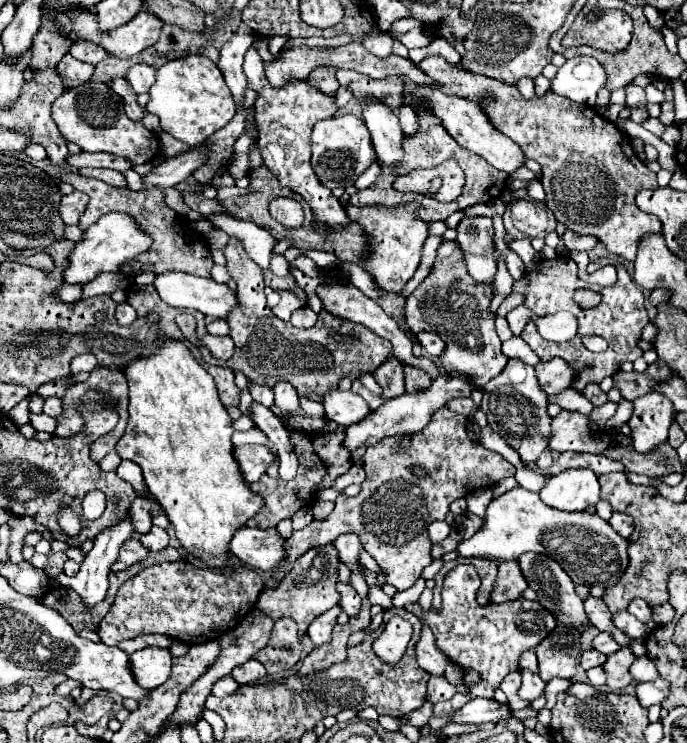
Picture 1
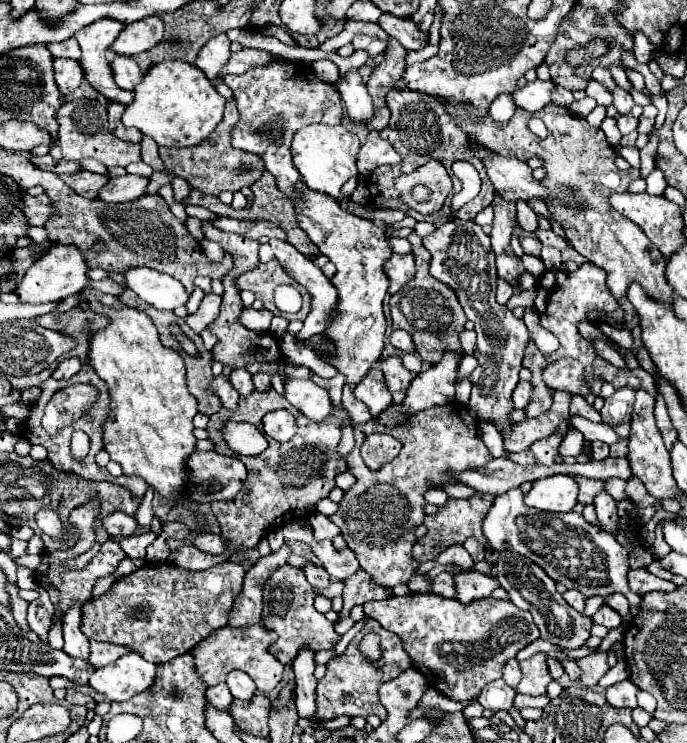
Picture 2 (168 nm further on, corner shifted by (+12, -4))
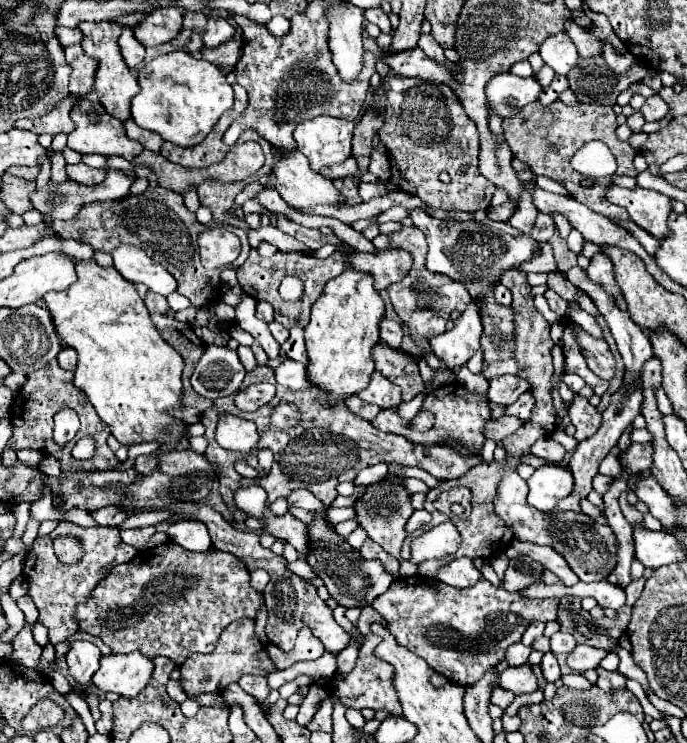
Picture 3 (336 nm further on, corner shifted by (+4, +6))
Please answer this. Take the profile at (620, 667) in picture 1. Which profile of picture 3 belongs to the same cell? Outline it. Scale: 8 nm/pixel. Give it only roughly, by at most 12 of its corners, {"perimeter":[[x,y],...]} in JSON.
{"perimeter":[[578,644],[566,664],[574,672],[596,668],[604,650]]}

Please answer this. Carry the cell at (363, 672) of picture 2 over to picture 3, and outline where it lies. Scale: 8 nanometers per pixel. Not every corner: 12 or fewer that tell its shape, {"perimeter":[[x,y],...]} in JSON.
{"perimeter":[[372,608],[360,610],[366,642],[356,668],[336,682],[346,708],[402,716],[392,666],[374,656]]}

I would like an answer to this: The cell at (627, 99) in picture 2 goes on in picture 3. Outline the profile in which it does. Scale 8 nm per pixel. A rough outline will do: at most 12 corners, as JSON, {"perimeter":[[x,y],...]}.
{"perimeter":[[602,42],[604,58],[614,72],[624,72],[638,62],[634,56],[618,54],[610,42]]}

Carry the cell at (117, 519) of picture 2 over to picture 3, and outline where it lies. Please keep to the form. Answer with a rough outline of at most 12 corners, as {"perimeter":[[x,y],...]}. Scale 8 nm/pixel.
{"perimeter":[[112,506],[100,508],[90,516],[98,526],[118,528],[126,512]]}

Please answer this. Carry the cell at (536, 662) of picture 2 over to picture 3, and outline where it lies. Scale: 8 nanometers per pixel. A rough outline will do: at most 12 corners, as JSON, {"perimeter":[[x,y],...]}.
{"perimeter":[[528,664],[500,672],[500,688],[514,696],[538,690]]}

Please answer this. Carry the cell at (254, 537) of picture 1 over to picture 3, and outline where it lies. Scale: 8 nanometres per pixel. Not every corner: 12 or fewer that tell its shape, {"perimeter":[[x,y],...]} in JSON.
{"perimeter":[[176,520],[166,534],[186,550],[212,546],[200,520]]}

